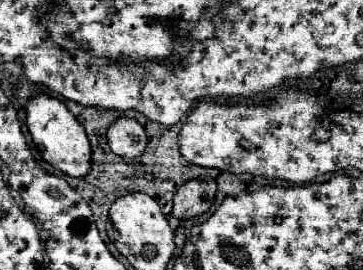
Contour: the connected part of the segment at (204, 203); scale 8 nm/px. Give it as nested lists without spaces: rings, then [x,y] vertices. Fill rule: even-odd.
[[[193,178],[185,182],[175,192],[171,214],[183,220],[183,218],[193,218],[207,212],[215,200],[215,190],[217,190],[217,182],[213,178],[207,178],[207,180]]]

